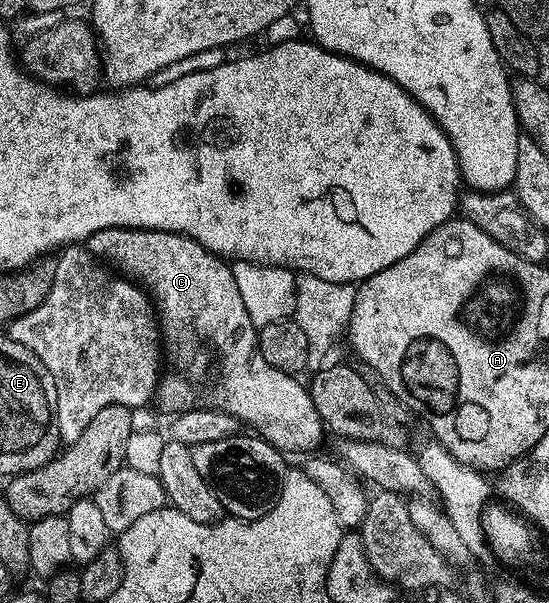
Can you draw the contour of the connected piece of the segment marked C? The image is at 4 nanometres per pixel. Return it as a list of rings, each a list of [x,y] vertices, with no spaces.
[[[149,228],[98,230],[98,234],[86,241],[86,247],[97,260],[143,288],[156,309],[162,348],[167,363],[169,360],[172,365],[169,368],[167,365],[160,383],[156,385],[155,403],[169,408],[172,414],[188,408],[217,408],[230,414],[241,425],[249,424],[255,435],[285,454],[308,454],[319,449],[316,447],[326,437],[326,429],[314,406],[312,393],[296,381],[299,379],[293,373],[278,370],[262,358],[258,327],[242,303],[238,282],[234,282],[232,264],[227,259],[215,256],[189,236]]]

